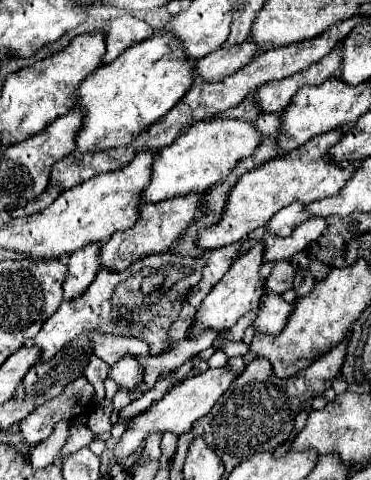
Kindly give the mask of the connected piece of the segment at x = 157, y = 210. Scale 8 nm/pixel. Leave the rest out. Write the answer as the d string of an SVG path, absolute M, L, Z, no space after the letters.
M189 194L189 196L181 196L181 198L171 198L171 200L159 202L159 204L143 204L139 208L137 222L127 230L115 232L111 236L111 240L101 246L101 252L99 252L101 266L111 272L123 272L137 260L143 260L151 254L167 252L169 246L185 232L185 228L199 214L201 196L203 194Z

